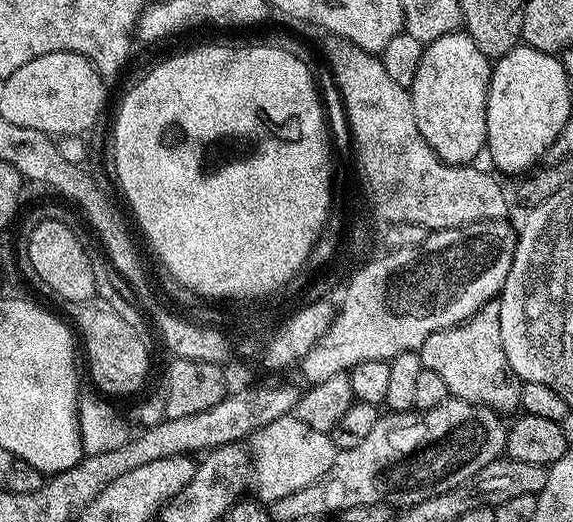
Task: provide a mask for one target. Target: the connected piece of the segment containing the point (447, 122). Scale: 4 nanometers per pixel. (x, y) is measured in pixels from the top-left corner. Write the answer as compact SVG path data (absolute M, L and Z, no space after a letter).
M464 30L449 32L422 49L420 66L416 69L416 82L409 88L412 110L416 114L416 126L424 134L424 142L445 164L473 165L486 148L486 99L490 85L491 57L484 55L480 46Z

